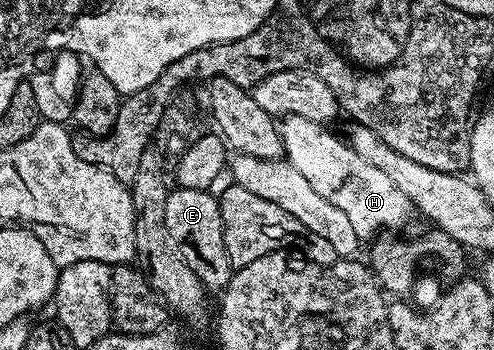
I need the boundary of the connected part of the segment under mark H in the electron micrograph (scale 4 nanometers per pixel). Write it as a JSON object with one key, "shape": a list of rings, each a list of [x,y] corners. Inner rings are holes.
{"shape":[[[290,114],[280,123],[279,129],[285,146],[284,157],[310,182],[311,188],[323,196],[323,200],[335,204],[335,208],[351,220],[351,228],[355,228],[358,239],[372,239],[382,232],[400,231],[397,229],[407,225],[409,217],[414,217],[413,202],[407,200],[407,196],[403,196],[403,192],[399,192],[399,188],[395,188],[392,180],[375,168],[375,164],[363,160],[342,135],[340,138],[332,134],[328,125]]]}

